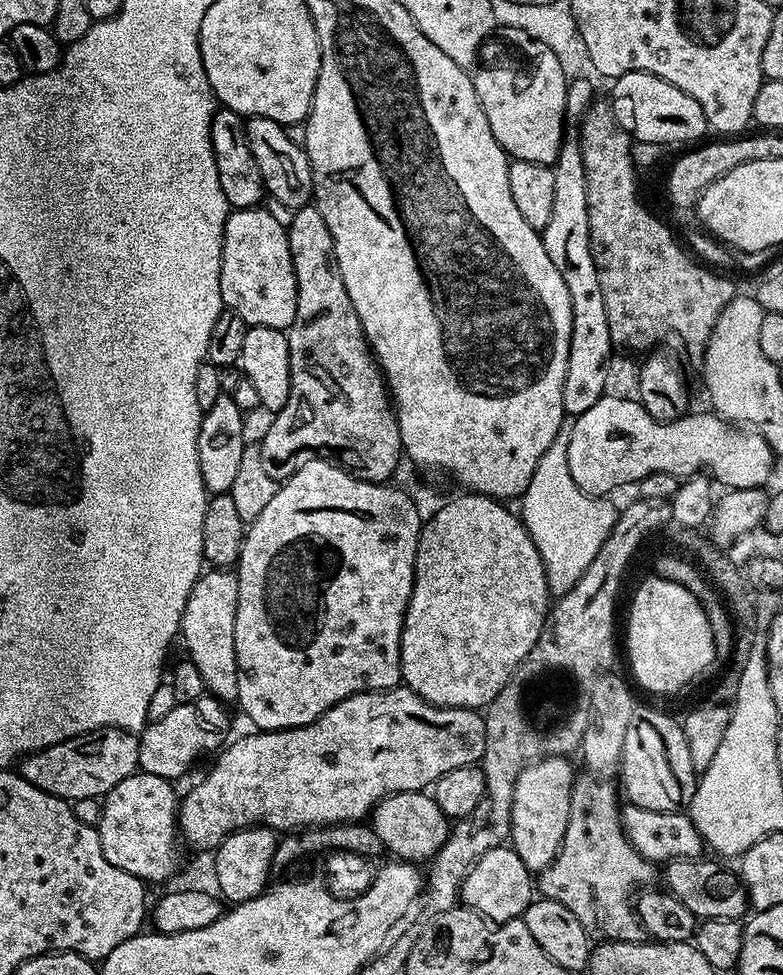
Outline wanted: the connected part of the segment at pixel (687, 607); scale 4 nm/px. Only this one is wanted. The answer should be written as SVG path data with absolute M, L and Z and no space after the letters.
M653 574L636 588L632 596L632 609L628 612L628 664L632 667L631 679L648 692L676 692L684 688L695 676L700 676L716 660L714 634L702 610L700 597L690 594L686 586L670 582L664 576Z

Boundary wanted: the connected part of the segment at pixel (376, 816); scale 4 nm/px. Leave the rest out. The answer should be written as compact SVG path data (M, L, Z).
M427 791L399 792L387 796L372 809L370 823L378 838L382 838L385 849L404 862L431 861L450 835L450 817L438 810L438 802L434 802Z

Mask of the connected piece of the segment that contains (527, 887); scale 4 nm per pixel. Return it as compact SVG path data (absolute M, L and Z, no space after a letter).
M501 846L478 858L462 882L460 898L463 907L474 909L488 920L499 924L507 920L518 920L534 899L534 876L512 847Z

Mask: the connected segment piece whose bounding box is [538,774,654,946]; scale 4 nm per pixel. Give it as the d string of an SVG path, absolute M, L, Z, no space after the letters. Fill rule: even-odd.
M584 774L584 777L577 779L572 786L572 797L570 798L570 822L566 826L566 834L562 838L562 846L558 850L558 854L554 858L554 862L550 862L550 866L546 866L546 870L542 870L538 874L538 892L543 899L553 900L554 902L562 902L562 906L566 906L566 910L570 910L574 914L574 918L578 918L578 922L582 922L582 926L588 931L589 937L596 942L611 942L617 946L622 944L639 944L645 939L646 933L642 922L636 913L636 905L634 903L638 893L652 880L652 872L654 866L646 858L642 858L642 854L638 854L638 850L630 842L628 833L624 831L624 821L622 819L622 803L616 797L616 788L612 785L613 781L608 778L597 778L591 774Z

